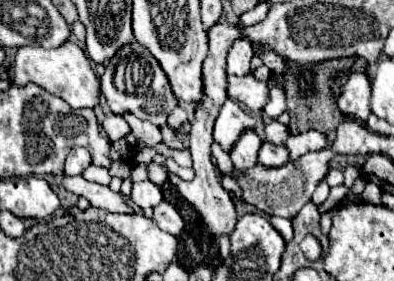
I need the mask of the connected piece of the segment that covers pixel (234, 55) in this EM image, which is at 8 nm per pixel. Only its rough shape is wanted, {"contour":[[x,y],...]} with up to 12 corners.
{"contour":[[237,39],[227,55],[229,75],[251,75],[253,45]]}

